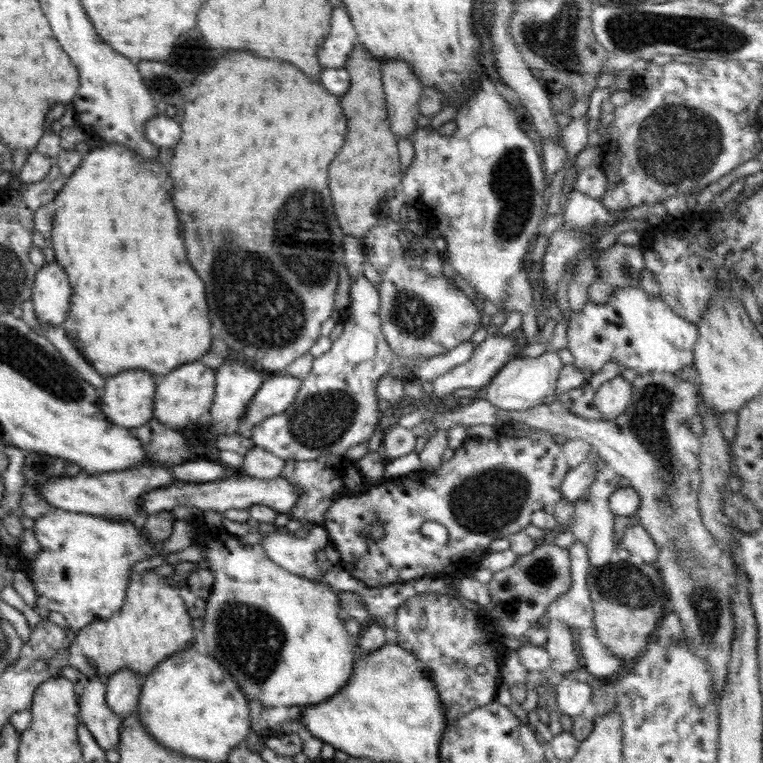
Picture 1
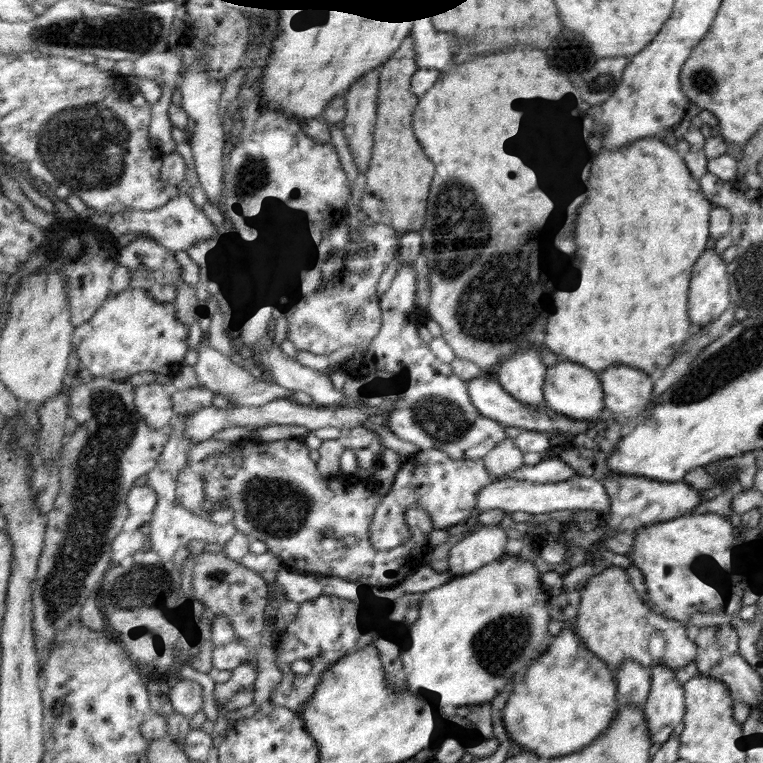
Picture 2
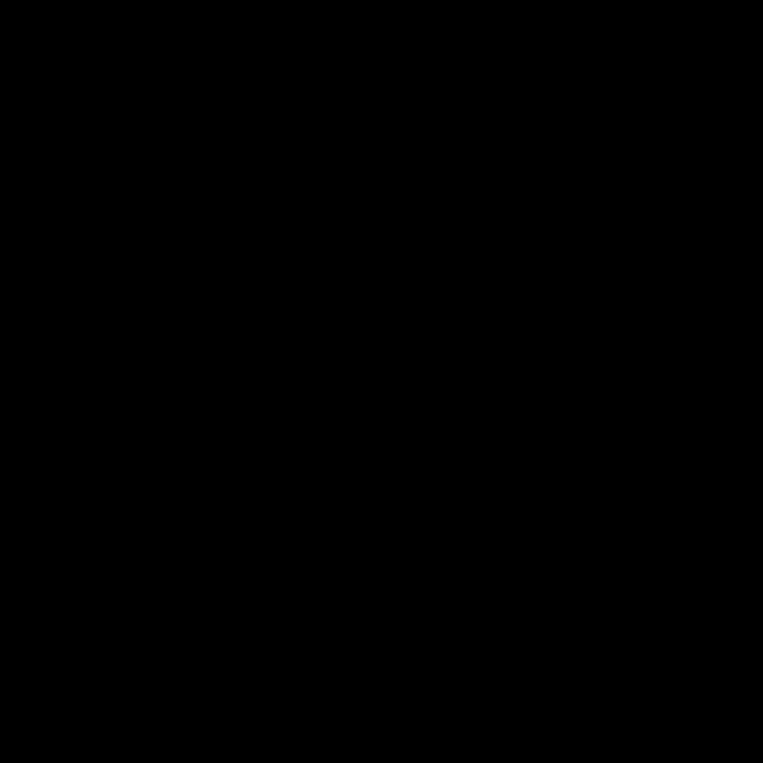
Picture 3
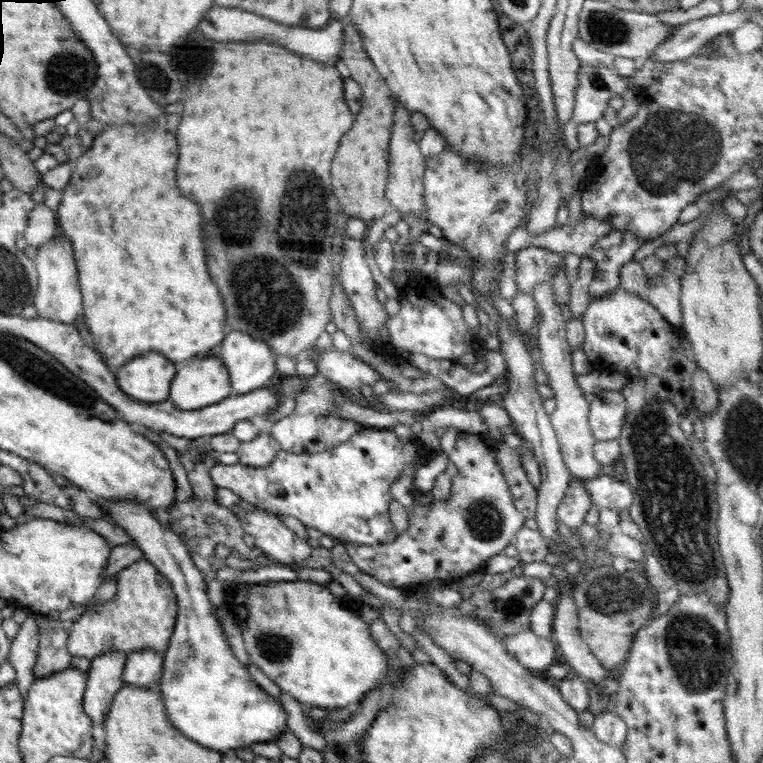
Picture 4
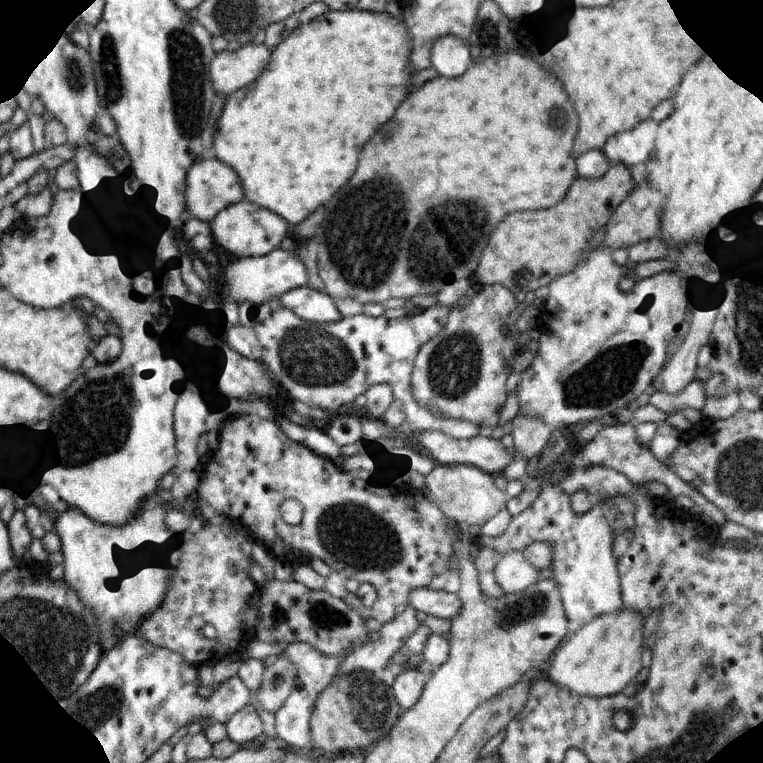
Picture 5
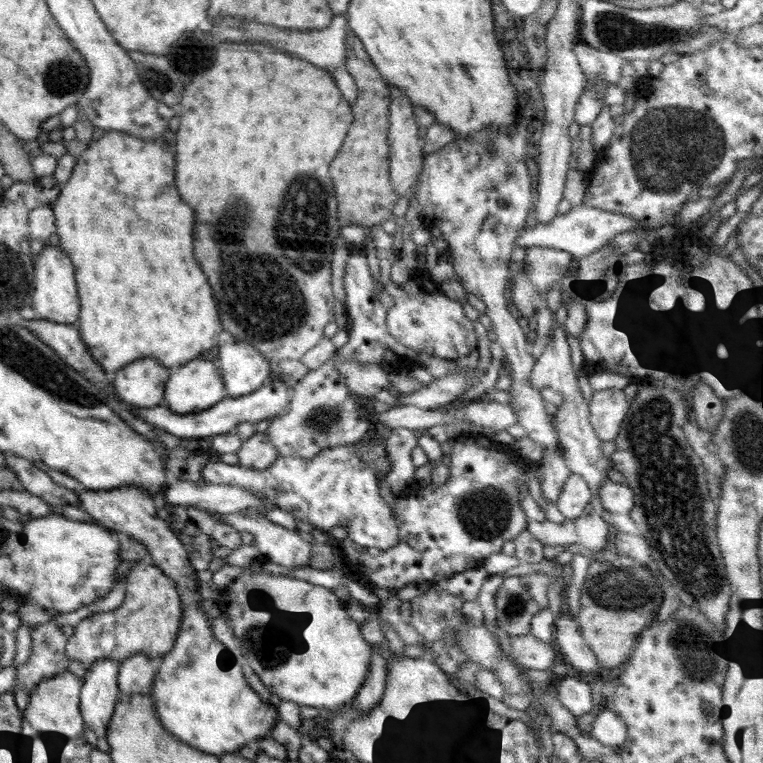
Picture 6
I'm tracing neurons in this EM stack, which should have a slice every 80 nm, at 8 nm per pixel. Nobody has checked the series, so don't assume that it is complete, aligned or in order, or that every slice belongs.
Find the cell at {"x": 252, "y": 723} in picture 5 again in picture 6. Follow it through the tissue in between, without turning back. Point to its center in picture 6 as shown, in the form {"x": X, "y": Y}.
{"x": 575, "y": 694}

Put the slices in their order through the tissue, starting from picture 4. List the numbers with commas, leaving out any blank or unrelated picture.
4, 6, 2, 1, 5

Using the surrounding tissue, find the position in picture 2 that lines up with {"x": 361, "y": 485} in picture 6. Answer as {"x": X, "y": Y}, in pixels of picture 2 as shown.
{"x": 401, "y": 485}

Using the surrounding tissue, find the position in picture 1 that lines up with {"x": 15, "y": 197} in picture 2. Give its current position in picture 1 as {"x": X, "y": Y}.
{"x": 747, "y": 197}

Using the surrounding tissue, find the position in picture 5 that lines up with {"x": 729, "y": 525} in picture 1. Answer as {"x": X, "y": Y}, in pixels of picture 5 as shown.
{"x": 475, "y": 746}

